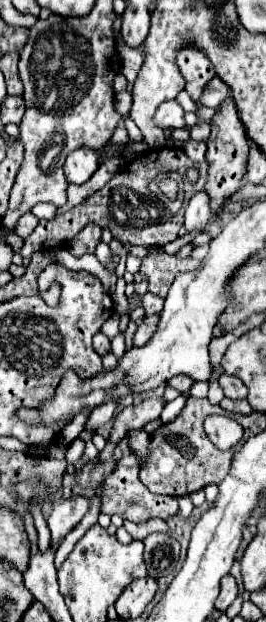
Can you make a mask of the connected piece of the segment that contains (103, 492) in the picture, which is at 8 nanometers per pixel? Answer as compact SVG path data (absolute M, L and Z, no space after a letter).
M133 454L123 456L115 464L115 470L105 478L103 484L99 484L95 488L95 496L99 496L99 500L101 500L101 512L105 512L109 516L119 514L123 520L131 520L131 522L145 522L149 518L163 518L163 520L167 520L167 518L177 514L177 498L153 494L139 480L139 462L137 462L137 458Z

